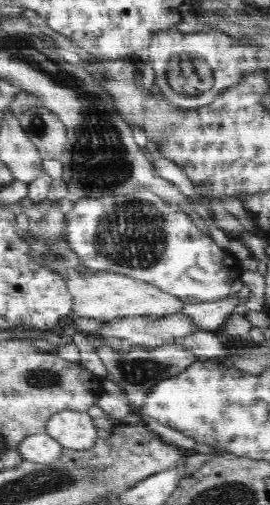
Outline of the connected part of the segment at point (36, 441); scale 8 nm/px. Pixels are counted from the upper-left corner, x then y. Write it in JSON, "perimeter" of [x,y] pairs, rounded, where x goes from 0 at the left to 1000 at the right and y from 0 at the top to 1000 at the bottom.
{"perimeter":[[[170,853],[93,867],[67,881],[67,895],[93,913],[196,917],[230,899],[237,885]]]}

